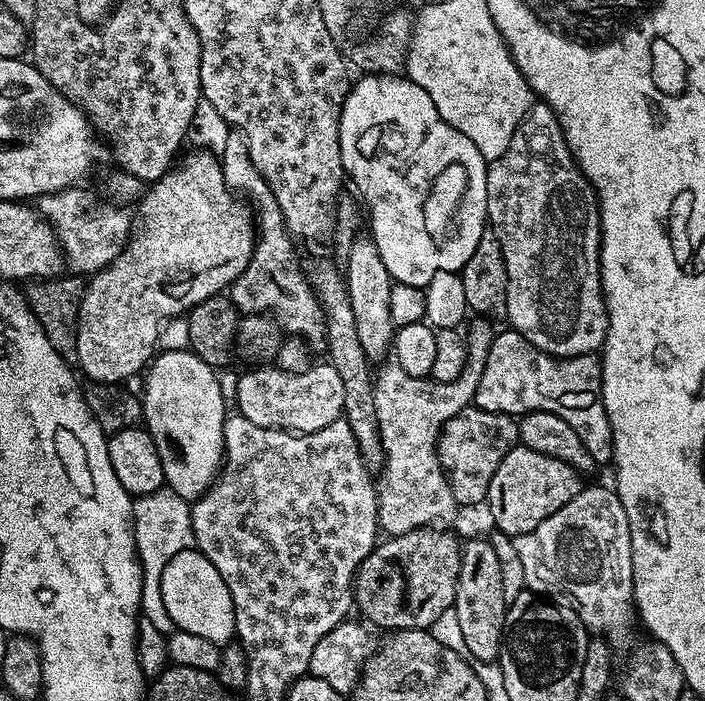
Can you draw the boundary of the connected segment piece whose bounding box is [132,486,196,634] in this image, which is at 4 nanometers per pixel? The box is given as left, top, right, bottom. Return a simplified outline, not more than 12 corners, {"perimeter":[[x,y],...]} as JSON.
{"perimeter":[[167,486],[137,496],[132,529],[143,619],[174,625],[162,570],[195,545],[192,504]]}

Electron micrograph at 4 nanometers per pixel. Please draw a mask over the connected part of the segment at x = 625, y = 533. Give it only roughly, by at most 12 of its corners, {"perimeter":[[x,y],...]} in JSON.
{"perimeter":[[581,487],[515,537],[525,585],[613,646],[635,625],[630,522]]}

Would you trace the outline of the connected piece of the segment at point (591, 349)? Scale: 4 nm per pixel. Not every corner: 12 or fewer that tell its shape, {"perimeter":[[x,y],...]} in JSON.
{"perimeter":[[546,103],[488,165],[507,323],[604,347],[600,203]]}

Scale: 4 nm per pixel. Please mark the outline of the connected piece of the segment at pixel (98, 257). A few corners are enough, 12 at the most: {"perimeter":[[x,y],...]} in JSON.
{"perimeter":[[83,187],[39,197],[69,273],[91,277],[128,244],[134,216]]}

